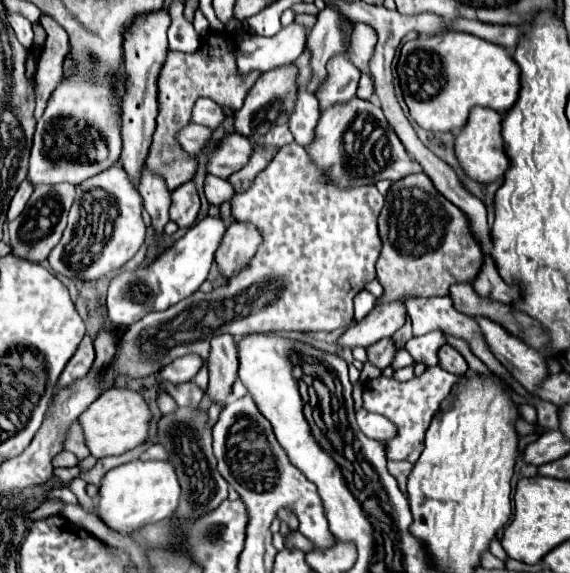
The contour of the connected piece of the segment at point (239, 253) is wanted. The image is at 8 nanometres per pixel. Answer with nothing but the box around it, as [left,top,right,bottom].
[216,220,262,278]

